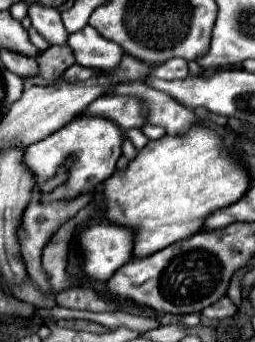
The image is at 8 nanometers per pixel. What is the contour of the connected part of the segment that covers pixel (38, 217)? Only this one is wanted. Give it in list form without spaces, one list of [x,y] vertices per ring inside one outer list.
[[[98,188],[92,190],[92,192],[86,192],[86,194],[80,194],[72,200],[56,200],[56,202],[42,202],[40,198],[32,198],[26,206],[26,210],[22,212],[22,220],[20,220],[20,226],[18,226],[18,242],[20,242],[20,254],[22,258],[26,260],[26,270],[28,270],[28,276],[44,290],[44,292],[50,292],[50,284],[48,284],[48,276],[44,274],[42,266],[40,266],[40,254],[46,246],[46,242],[52,238],[52,234],[66,222],[70,220],[78,210],[82,210],[86,204],[90,204],[96,196]]]

